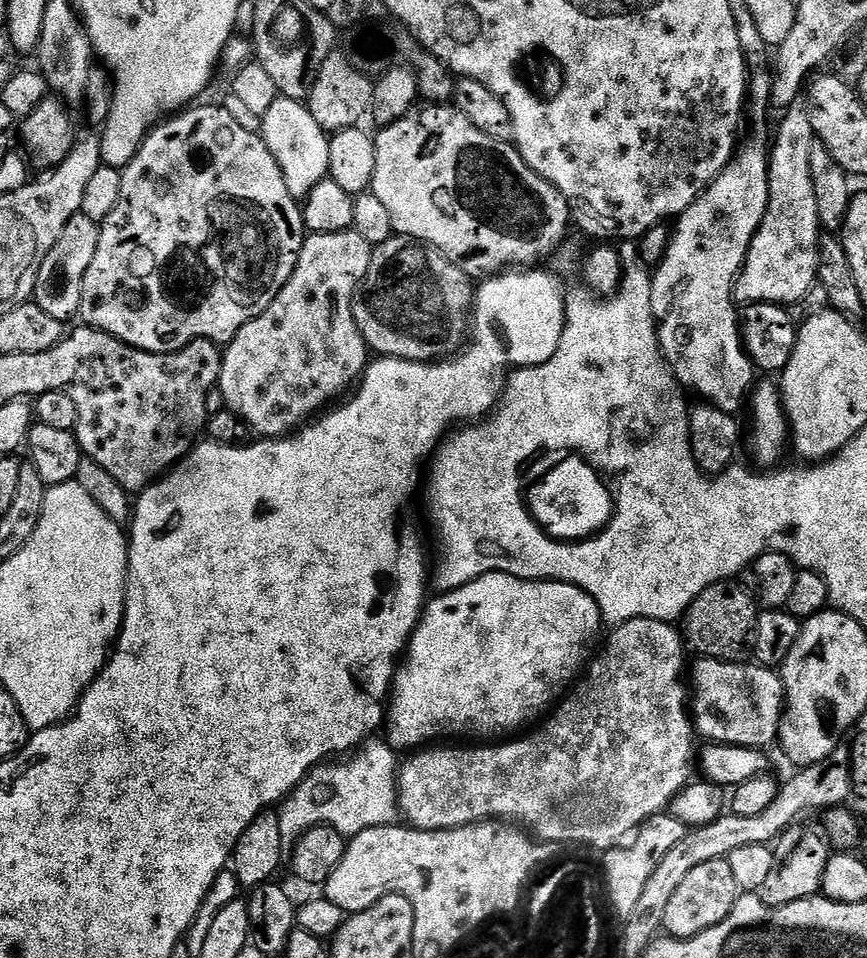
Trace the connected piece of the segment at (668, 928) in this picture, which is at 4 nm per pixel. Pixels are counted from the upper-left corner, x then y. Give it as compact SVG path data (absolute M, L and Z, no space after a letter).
M727 858L722 860L711 860L704 862L702 866L696 866L686 874L686 878L674 890L674 895L670 897L670 903L666 905L666 918L664 919L663 931L674 940L689 940L722 922L734 910L737 896L741 895L738 882L734 880L734 870L731 869Z

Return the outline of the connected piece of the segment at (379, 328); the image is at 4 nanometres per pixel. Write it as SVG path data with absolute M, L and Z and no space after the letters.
M393 235L392 239L373 247L370 270L366 270L364 279L352 293L352 313L362 338L373 353L399 360L435 362L459 352L465 343L470 332L473 294L470 277L442 253L426 244L410 242L406 236Z

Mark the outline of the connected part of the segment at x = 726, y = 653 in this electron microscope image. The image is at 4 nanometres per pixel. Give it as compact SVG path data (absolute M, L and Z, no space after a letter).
M736 582L711 584L694 602L688 607L688 611L682 617L682 635L686 641L687 647L692 648L700 658L710 660L727 660L729 662L740 662L745 659L744 656L753 651L754 637L756 634L756 618L758 615L758 601L747 587L736 585Z

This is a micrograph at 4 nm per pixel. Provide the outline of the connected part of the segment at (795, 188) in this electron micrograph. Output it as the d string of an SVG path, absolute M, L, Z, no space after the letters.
M793 106L781 116L768 157L770 198L734 281L734 296L741 305L792 306L818 284L822 225L812 177L812 147L818 139L807 107Z

